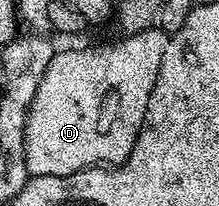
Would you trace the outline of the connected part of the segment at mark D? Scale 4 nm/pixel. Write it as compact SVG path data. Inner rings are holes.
M152 25L146 31L135 31L123 43L116 43L104 51L94 51L89 55L86 51L62 51L59 50L53 57L51 63L44 73L43 80L40 81L39 89L36 91L34 103L30 107L26 121L26 159L27 169L31 176L36 175L74 175L78 171L87 171L89 167L99 165L121 165L132 153L134 143L138 139L138 133L142 130L146 122L146 106L150 100L156 77L160 73L160 67L164 61L166 47L169 46L171 36L167 32Z

